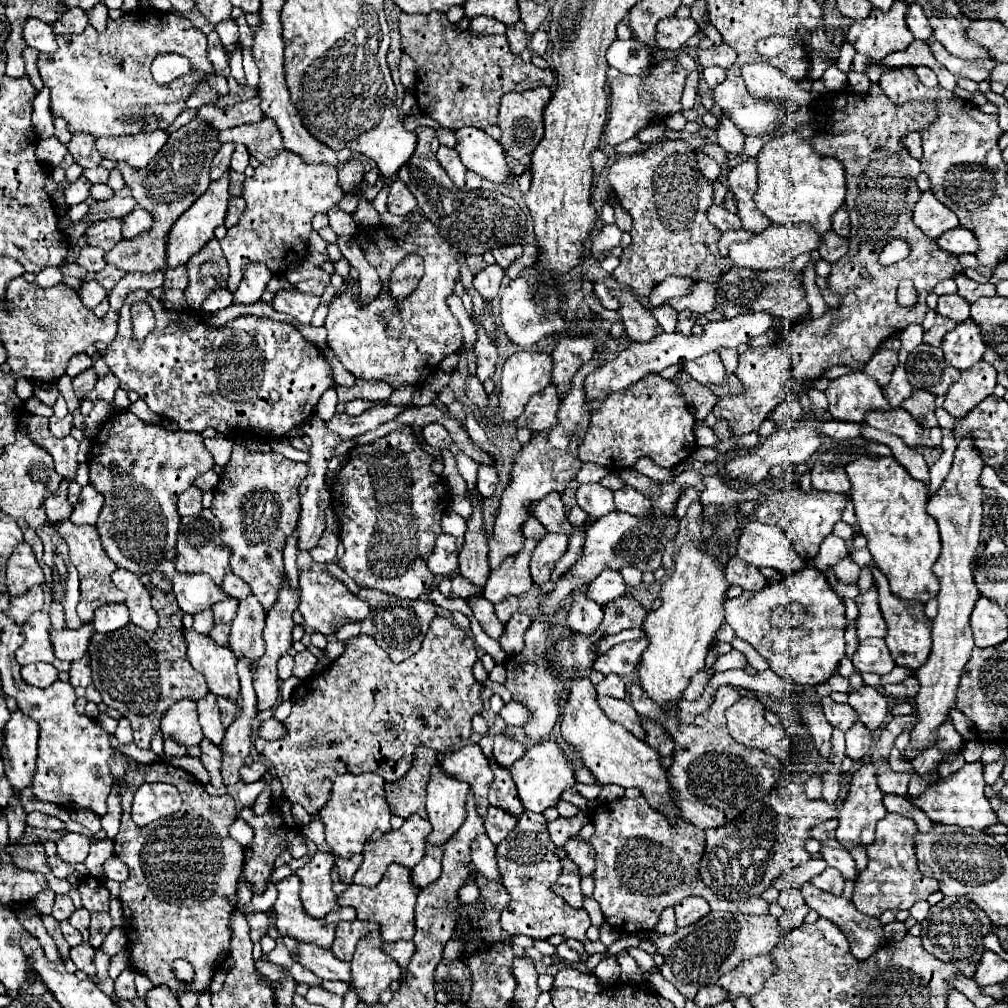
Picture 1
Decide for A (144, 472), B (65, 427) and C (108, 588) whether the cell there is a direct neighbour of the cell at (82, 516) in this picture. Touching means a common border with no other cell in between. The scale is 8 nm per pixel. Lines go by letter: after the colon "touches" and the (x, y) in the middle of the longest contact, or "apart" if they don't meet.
A: touches (103, 500)
B: apart
C: touches (81, 524)

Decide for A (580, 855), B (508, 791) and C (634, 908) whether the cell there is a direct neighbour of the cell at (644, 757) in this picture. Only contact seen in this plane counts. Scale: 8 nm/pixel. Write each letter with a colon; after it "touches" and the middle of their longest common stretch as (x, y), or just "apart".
A: apart
B: apart
C: touches (659, 809)

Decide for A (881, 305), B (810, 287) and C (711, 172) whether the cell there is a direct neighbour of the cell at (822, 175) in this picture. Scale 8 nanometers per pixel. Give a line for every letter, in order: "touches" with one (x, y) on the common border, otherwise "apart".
A: touches (835, 158)
B: apart
C: apart

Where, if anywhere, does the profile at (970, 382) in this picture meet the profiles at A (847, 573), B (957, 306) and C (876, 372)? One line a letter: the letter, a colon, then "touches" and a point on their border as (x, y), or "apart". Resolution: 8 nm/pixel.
A: apart
B: apart
C: apart

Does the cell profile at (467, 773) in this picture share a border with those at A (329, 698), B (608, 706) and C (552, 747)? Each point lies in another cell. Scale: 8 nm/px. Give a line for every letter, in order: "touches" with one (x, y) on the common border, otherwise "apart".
A: touches (454, 747)
B: apart
C: apart

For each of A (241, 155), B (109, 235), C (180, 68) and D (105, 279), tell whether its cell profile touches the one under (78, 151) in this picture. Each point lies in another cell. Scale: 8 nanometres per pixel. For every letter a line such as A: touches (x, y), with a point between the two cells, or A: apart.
A: apart
B: apart
C: apart
D: apart

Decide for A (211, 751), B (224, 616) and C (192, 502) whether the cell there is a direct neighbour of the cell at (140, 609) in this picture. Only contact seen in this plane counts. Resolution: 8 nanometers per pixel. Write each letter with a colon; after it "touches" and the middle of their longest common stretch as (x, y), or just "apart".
A: apart
B: apart
C: apart

